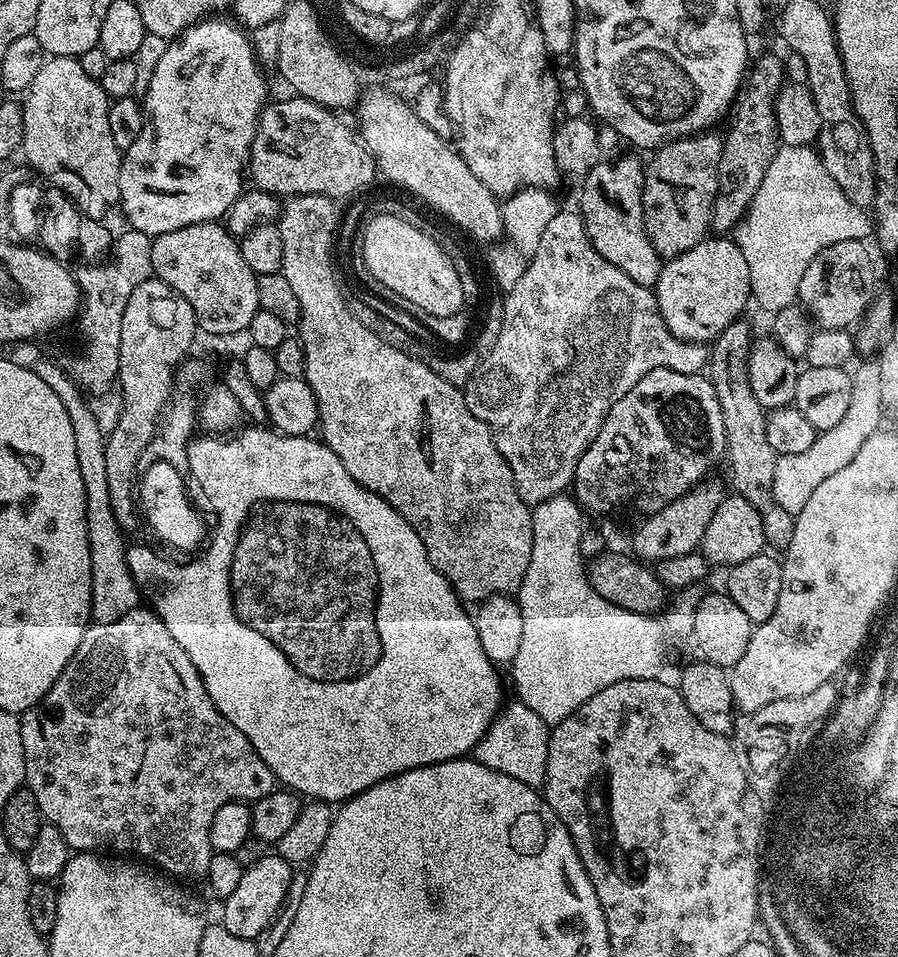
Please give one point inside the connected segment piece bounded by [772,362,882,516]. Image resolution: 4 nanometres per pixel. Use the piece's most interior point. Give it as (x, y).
(796, 475)

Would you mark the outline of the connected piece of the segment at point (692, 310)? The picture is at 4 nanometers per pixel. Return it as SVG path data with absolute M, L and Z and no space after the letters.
M712 234L673 260L664 260L654 291L670 334L707 345L745 315L744 307L752 300L750 262L746 262L735 239Z

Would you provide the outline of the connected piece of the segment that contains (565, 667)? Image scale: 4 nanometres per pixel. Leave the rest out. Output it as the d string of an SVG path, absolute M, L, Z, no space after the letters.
M568 494L546 498L546 502L532 508L534 550L530 550L530 566L526 566L526 578L522 578L518 593L522 610L522 643L518 645L518 654L514 654L510 665L512 680L516 683L515 695L549 726L563 722L578 710L578 706L590 702L598 690L606 690L606 686L614 686L614 682L657 679L663 673L660 671L664 668L664 659L676 631L683 624L685 627L686 618L691 617L702 595L696 586L683 589L681 596L684 597L677 602L676 612L666 618L662 614L634 614L634 610L622 610L622 606L606 602L606 598L590 586L586 560L578 550L578 542L586 527L583 518L580 505Z

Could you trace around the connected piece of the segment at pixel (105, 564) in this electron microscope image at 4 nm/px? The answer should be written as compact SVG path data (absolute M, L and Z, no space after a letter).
M103 474L85 475L86 526L90 542L90 566L92 567L92 620L98 624L118 622L122 614L130 614L141 603L142 593L137 588L126 562L126 533L118 526L114 510L110 506L110 490Z

